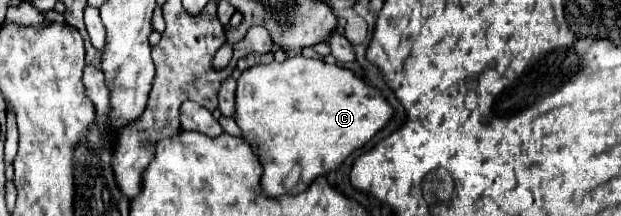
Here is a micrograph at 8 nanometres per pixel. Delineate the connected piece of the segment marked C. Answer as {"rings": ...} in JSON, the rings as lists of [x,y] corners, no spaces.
{"rings":[[[303,56],[287,58],[281,64],[271,62],[245,70],[237,82],[235,104],[235,122],[243,130],[243,138],[251,144],[253,152],[261,160],[261,184],[269,196],[299,194],[307,190],[317,176],[337,170],[351,152],[363,148],[395,116],[395,110],[385,96],[377,88],[365,84],[351,70]]]}

